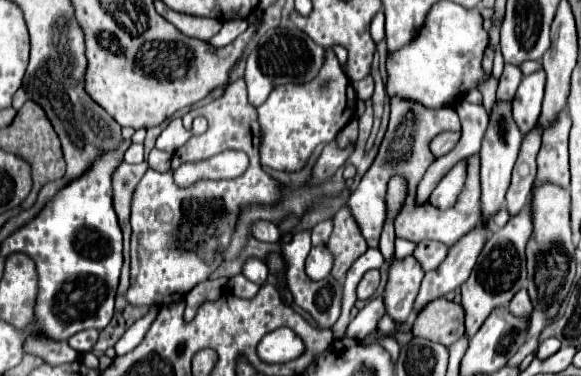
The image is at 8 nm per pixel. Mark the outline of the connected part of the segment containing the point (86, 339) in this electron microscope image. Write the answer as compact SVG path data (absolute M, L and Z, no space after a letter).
M83 330L83 332L79 332L79 334L75 334L75 336L71 336L69 340L67 340L67 344L73 348L73 350L77 350L77 352L89 352L91 348L93 348L93 344L97 342L97 336L99 336L99 332L97 330Z

